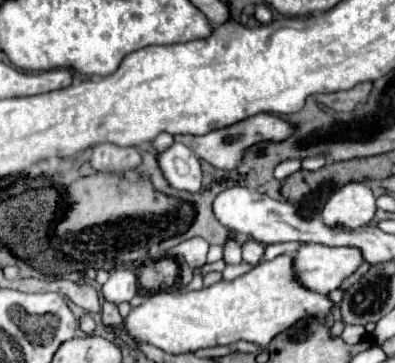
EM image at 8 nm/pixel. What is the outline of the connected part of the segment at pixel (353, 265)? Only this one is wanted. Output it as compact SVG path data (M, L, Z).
M307 244L293 254L293 274L307 290L329 294L339 288L339 284L351 276L361 262L363 258L355 252L355 248Z

